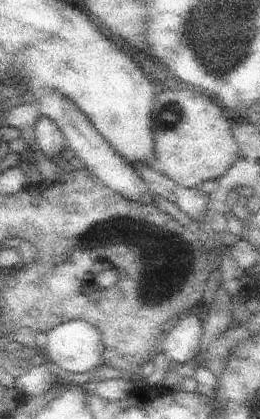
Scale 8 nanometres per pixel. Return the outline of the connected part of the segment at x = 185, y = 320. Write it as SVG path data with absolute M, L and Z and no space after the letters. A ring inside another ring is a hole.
M195 310L179 316L164 341L165 353L171 362L186 363L194 358L204 335L202 322Z

